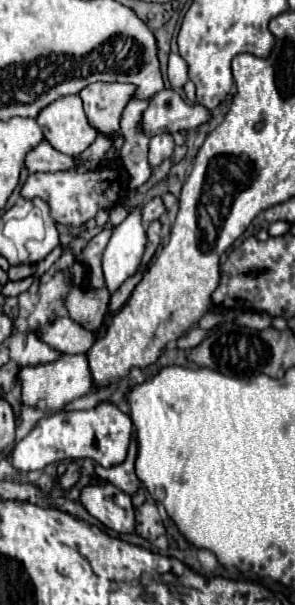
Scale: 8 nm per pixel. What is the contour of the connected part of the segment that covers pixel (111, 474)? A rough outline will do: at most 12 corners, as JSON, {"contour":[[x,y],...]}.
{"contour":[[136,440],[120,466],[106,470],[96,464],[96,476],[134,494],[140,480],[134,472]]}

